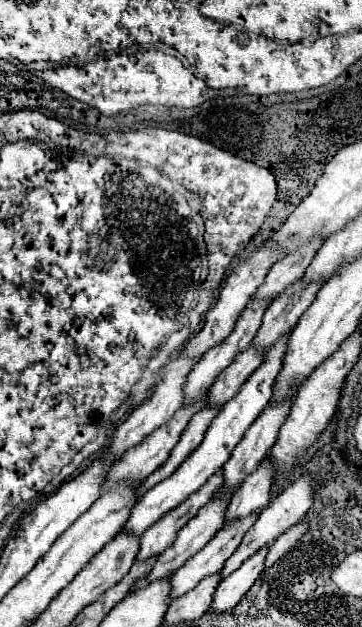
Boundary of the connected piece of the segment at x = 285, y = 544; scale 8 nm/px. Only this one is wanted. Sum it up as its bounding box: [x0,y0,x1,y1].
[264,520,308,570]

